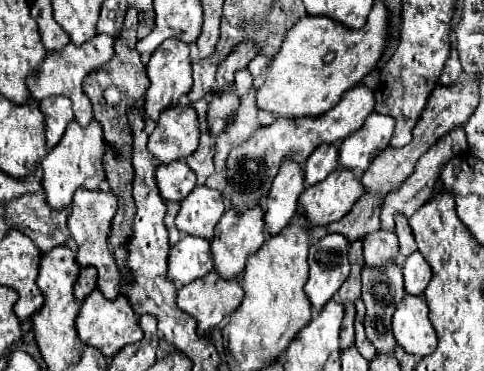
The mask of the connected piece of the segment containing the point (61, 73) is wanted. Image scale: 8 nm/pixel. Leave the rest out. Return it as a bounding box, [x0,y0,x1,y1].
[28,34,114,128]

